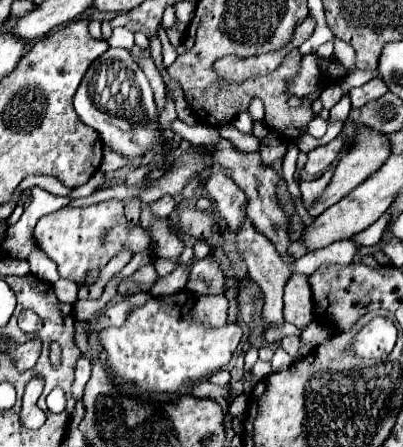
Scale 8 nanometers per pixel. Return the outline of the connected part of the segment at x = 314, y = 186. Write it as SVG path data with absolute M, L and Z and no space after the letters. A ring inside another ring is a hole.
M329 169L328 172L324 172L320 178L316 180L310 180L310 182L300 182L300 190L302 190L302 198L304 198L304 206L310 208L314 204L314 200L324 192L326 184L330 182L334 173L333 169Z

